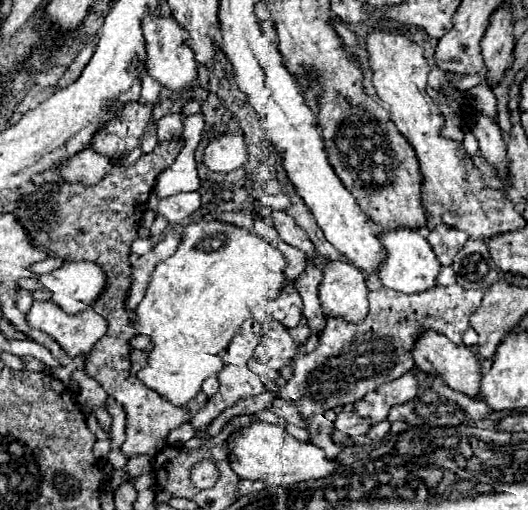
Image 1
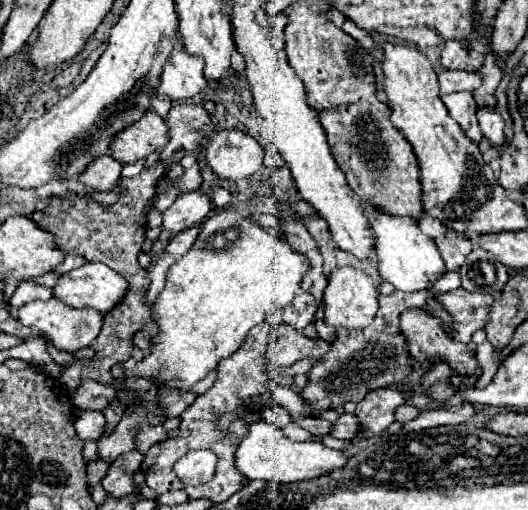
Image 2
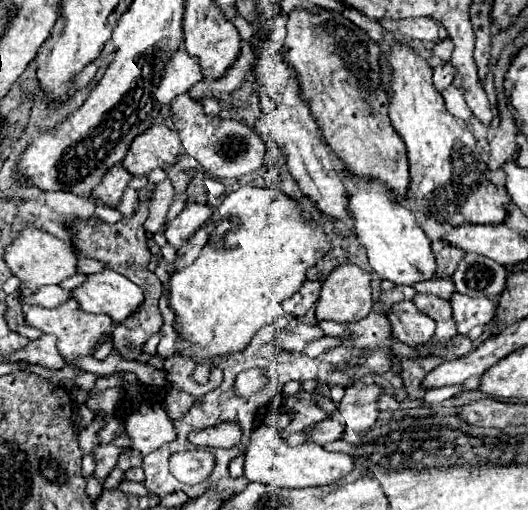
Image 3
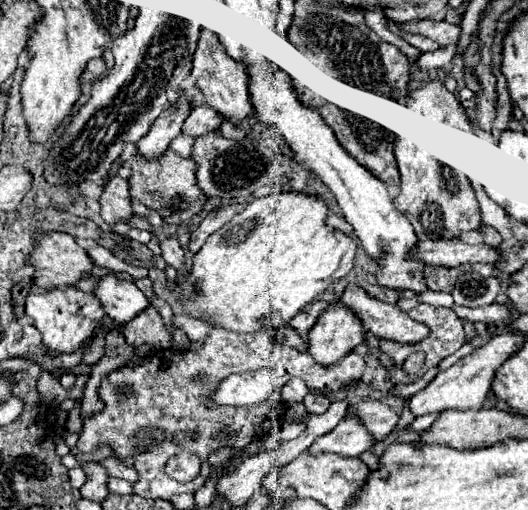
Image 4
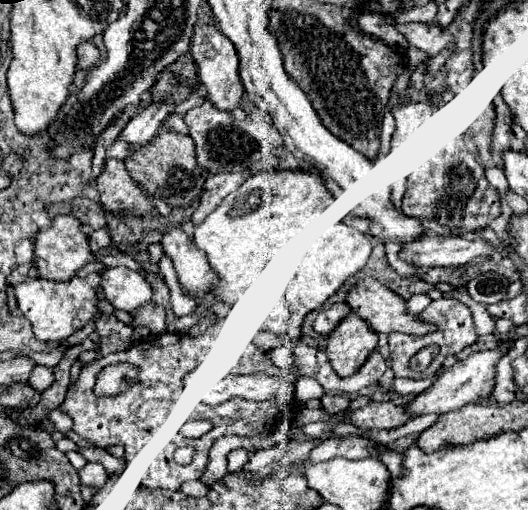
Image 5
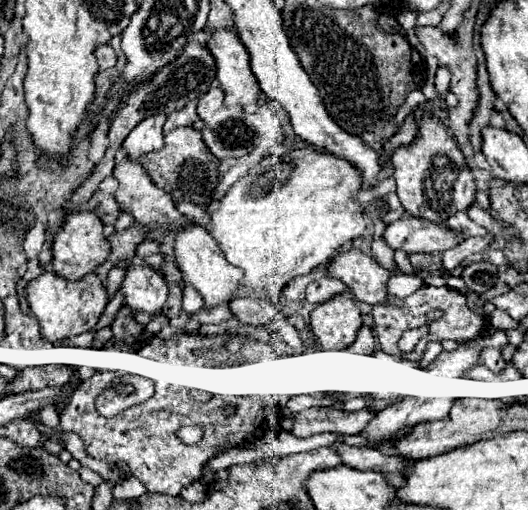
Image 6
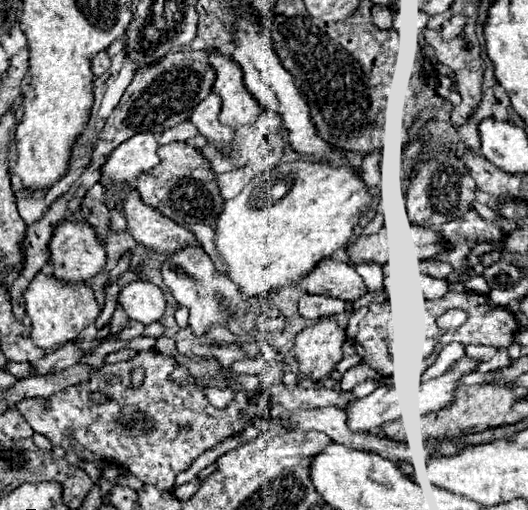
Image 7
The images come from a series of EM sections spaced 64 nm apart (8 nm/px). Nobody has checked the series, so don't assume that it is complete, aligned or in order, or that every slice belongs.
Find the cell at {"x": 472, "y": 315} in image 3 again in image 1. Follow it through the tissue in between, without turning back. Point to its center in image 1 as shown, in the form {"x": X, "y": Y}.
{"x": 353, "y": 360}

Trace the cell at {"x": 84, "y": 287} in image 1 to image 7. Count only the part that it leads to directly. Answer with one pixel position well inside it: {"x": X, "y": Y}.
{"x": 144, "y": 301}

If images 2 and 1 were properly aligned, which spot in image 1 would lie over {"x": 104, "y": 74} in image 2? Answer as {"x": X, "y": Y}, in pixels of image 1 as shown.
{"x": 97, "y": 71}

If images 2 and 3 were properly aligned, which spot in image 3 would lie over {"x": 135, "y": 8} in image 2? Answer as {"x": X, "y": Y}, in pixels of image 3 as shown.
{"x": 135, "y": 1}

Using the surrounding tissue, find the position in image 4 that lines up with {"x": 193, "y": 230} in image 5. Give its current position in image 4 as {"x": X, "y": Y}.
{"x": 195, "y": 251}

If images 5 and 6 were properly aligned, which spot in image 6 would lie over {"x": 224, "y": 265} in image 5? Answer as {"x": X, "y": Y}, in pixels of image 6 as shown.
{"x": 235, "y": 257}

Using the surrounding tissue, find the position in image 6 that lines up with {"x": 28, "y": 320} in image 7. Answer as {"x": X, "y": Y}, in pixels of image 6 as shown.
{"x": 36, "y": 315}

